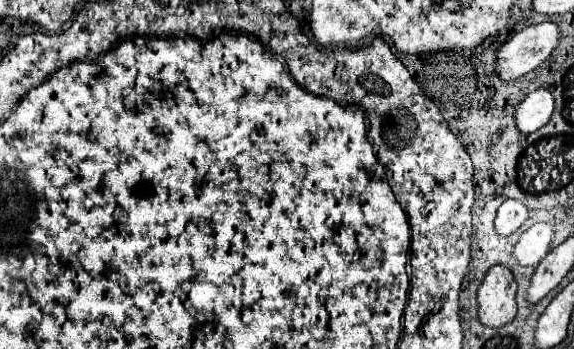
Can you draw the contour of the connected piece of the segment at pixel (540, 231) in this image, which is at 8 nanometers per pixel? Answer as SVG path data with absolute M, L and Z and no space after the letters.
M535 223L529 227L513 247L513 257L521 267L539 265L539 261L549 253L549 245L553 239L553 225Z

